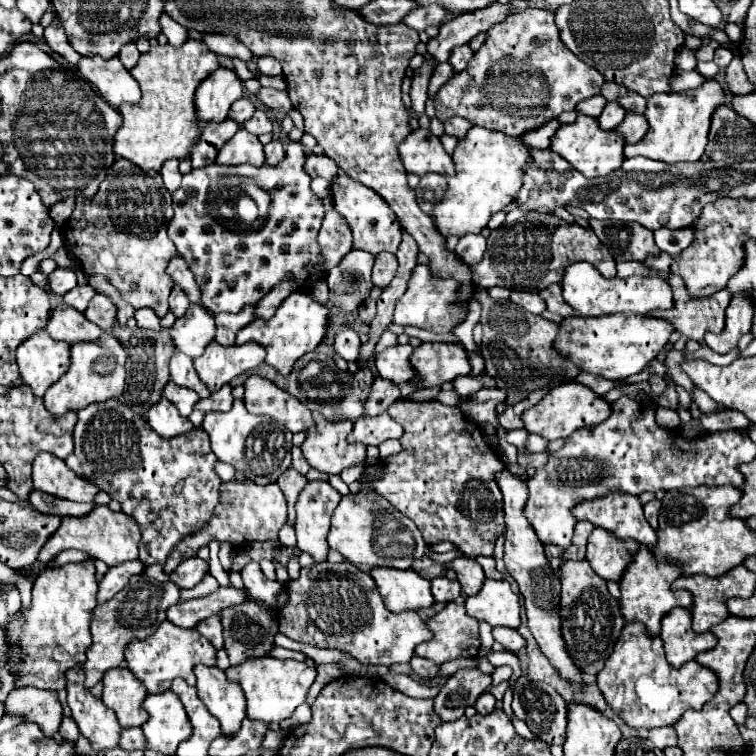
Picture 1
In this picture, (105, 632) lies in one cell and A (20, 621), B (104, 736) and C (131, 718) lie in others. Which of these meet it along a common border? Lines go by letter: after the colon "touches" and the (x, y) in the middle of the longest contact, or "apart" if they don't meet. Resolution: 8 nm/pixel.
A: touches (90, 645)
B: touches (84, 678)
C: touches (107, 670)

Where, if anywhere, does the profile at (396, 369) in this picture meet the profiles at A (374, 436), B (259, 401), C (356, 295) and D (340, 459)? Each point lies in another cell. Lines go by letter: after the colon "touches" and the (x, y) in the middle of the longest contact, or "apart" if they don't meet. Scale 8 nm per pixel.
A: apart
B: apart
C: apart
D: apart

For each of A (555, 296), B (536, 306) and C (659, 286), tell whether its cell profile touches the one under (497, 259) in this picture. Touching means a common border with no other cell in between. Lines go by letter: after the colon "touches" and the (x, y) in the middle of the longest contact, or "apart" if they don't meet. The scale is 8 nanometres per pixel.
A: touches (548, 285)
B: touches (524, 291)
C: touches (590, 264)

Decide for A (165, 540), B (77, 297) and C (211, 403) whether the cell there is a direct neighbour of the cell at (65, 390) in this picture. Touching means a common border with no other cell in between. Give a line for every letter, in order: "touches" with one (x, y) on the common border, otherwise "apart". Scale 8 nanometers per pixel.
A: touches (98, 402)
B: apart
C: apart

